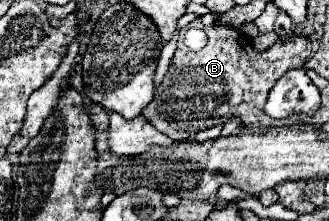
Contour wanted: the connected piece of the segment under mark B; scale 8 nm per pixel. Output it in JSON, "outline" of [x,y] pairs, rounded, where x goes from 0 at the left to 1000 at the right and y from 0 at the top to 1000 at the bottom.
{"outline":[[[608,86],[578,113],[608,113],[632,158],[632,195],[608,231],[578,231],[547,158],[523,294],[474,439],[438,493],[438,529],[523,638],[578,638],[596,602],[675,566],[699,529],[723,529],[742,575],[833,575],[839,538],[802,511],[815,421],[869,321],[924,303],[930,267],[948,249],[942,176],[918,158],[857,167],[821,222],[778,231],[766,176],[723,131],[681,113],[620,122]]]}

